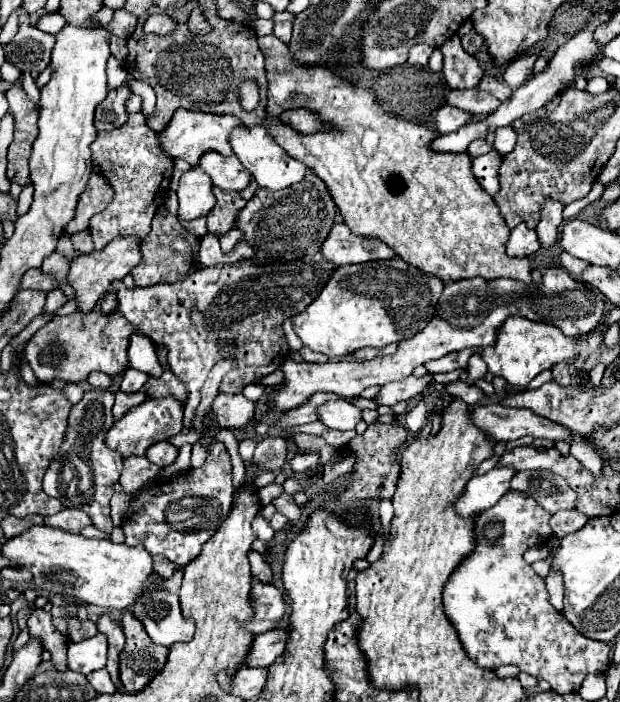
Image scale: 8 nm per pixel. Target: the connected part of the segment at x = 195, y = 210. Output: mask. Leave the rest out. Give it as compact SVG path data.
M198 166L184 172L178 188L178 200L180 200L178 216L182 220L194 220L206 216L216 204L216 196L212 188L214 188L212 180Z

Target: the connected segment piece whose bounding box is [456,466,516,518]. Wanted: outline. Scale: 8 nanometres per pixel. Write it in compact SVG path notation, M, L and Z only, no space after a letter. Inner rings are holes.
M494 466L490 472L474 476L468 482L464 494L456 500L458 514L468 518L472 514L492 508L502 498L502 494L510 490L512 474L516 474L512 466Z

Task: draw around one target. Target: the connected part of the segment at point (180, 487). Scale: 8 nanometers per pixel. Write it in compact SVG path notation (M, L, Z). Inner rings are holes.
M214 442L210 446L208 460L202 468L192 468L186 472L186 476L152 484L150 488L140 490L132 498L122 520L126 544L142 544L150 554L164 556L178 568L184 568L200 554L202 544L208 542L218 530L218 526L226 520L232 502L234 484L230 454L220 442Z

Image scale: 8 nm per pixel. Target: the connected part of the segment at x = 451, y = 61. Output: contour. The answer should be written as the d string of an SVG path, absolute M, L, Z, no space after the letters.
M452 36L444 46L440 46L444 54L444 80L452 90L470 90L476 88L484 76L478 60L464 52L460 46L460 38Z

